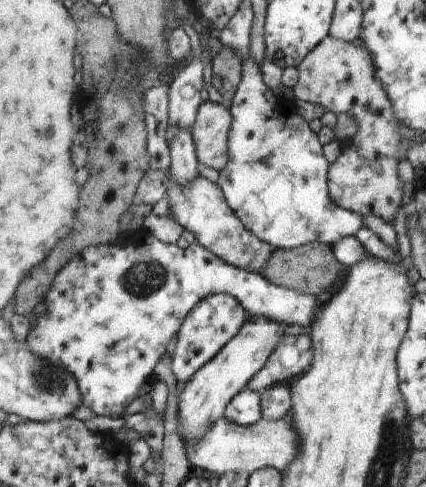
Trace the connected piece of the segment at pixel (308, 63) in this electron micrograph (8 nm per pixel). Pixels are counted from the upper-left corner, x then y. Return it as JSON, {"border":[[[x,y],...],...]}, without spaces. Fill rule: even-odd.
{"border":[[[327,35],[311,50],[296,66],[298,72],[297,82],[292,87],[294,99],[322,106],[326,111],[339,114],[351,114],[357,124],[357,132],[352,136],[350,148],[343,148],[340,156],[329,165],[328,193],[330,200],[341,208],[365,217],[369,213],[380,216],[386,223],[391,223],[395,211],[402,206],[404,182],[398,175],[398,162],[406,156],[406,148],[401,145],[397,125],[400,122],[393,112],[388,94],[381,83],[375,78],[374,66],[370,52],[364,46],[355,46]]]}

